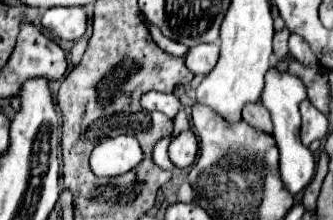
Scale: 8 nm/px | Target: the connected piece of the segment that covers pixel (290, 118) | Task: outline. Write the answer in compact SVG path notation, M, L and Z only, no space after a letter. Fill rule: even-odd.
M271 67L265 77L265 87L263 87L263 97L261 103L269 109L271 119L273 119L273 137L279 147L279 163L281 163L281 179L285 187L291 193L303 191L315 173L315 159L309 147L301 143L300 128L301 114L299 113L299 103L307 98L307 89L303 81L287 71L279 71L277 67Z

